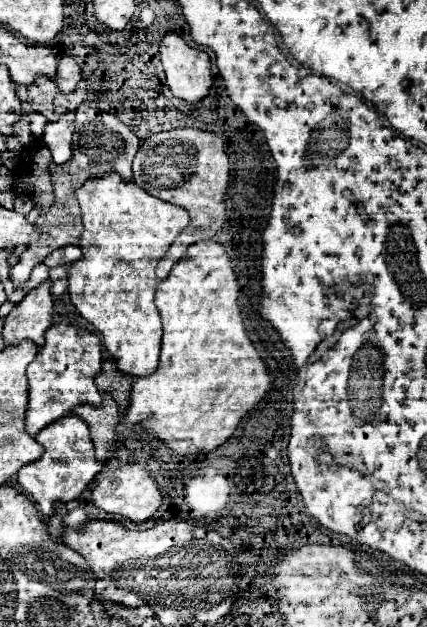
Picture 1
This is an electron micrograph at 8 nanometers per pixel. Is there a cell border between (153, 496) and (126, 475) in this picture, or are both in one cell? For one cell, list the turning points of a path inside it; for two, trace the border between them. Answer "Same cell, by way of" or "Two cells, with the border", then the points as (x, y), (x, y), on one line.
Same cell, by way of (136, 490)

